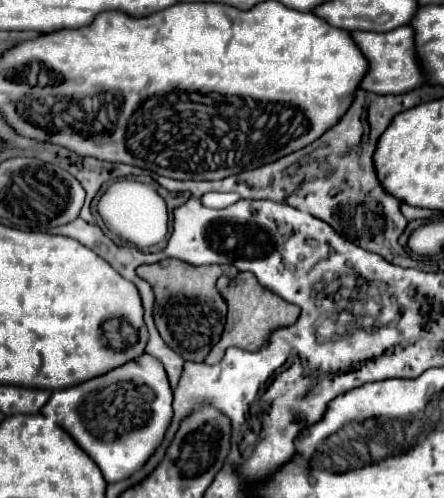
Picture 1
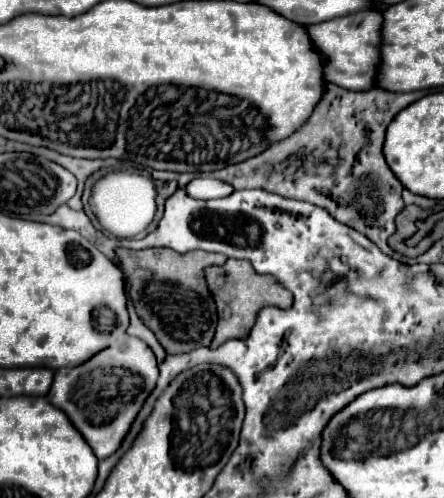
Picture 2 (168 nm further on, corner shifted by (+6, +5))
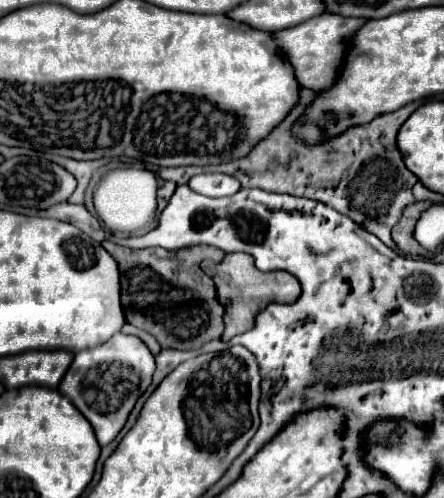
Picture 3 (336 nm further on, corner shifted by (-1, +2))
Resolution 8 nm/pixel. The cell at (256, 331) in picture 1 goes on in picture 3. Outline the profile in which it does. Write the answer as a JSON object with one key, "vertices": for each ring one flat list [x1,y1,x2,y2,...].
{"vertices":[[227,253,223,263,215,265,211,261,205,261,203,271,215,281,217,287,217,299,225,307,225,331,221,341,229,343,231,337,241,335,249,331,255,325,257,313,261,313,269,303,295,303,301,295,299,281,287,273,287,271,271,271,263,273,255,267,255,261,247,253]]}

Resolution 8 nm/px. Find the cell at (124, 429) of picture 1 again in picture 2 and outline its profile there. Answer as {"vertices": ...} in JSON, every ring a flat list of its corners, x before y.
{"vertices":[[124,336,80,366,56,370,48,396,54,406,66,412,84,440,92,446,96,458,102,460,118,450,138,410,156,386,156,380,158,362,148,344,140,342,140,338]]}

